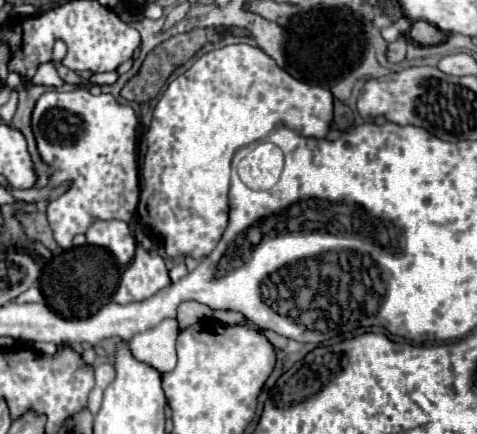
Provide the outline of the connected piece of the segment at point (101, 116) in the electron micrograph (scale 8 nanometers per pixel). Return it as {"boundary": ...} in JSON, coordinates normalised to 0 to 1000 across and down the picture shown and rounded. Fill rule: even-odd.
{"boundary":[[[182,200],[153,210],[99,210],[69,256],[69,306],[90,371],[107,385],[107,426],[153,417],[153,431],[107,463],[99,500],[115,555],[145,574],[161,537],[178,537],[203,505],[270,509],[291,459],[287,394],[287,270],[270,242],[245,237],[237,219],[191,219]]]}

